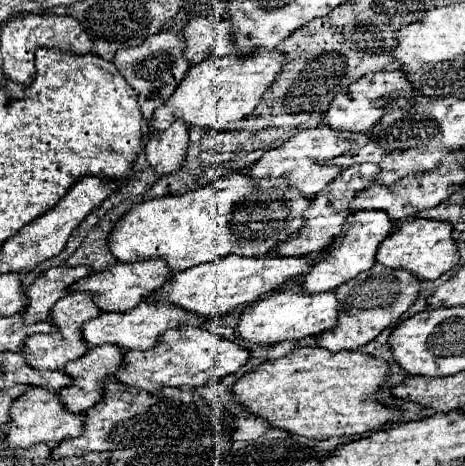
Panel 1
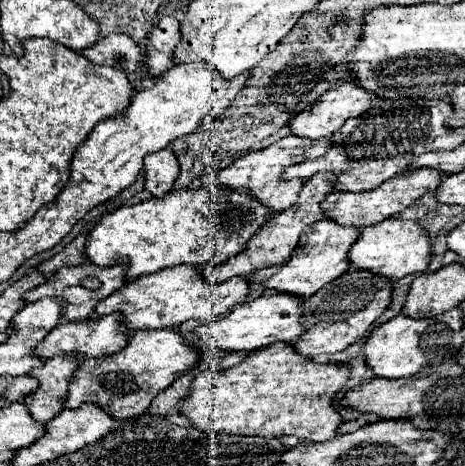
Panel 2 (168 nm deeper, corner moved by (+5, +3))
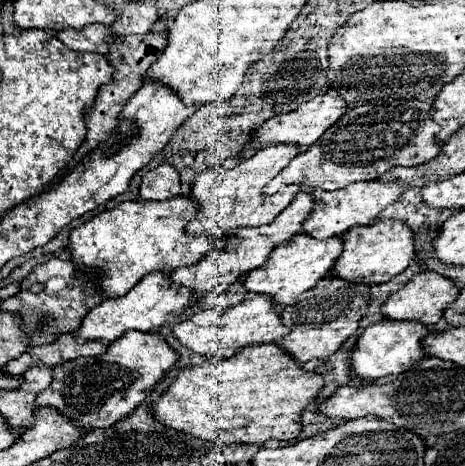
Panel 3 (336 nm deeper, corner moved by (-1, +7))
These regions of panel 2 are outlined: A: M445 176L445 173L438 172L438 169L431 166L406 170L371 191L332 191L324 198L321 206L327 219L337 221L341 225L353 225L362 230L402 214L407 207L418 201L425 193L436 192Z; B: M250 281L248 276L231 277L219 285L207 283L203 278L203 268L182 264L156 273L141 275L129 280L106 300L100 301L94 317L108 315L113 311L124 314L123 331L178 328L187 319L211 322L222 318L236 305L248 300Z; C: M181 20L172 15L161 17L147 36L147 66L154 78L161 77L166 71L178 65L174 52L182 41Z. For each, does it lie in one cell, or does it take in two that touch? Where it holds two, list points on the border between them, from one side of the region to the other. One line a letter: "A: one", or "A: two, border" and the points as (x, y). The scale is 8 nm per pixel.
A: one
B: one
C: one

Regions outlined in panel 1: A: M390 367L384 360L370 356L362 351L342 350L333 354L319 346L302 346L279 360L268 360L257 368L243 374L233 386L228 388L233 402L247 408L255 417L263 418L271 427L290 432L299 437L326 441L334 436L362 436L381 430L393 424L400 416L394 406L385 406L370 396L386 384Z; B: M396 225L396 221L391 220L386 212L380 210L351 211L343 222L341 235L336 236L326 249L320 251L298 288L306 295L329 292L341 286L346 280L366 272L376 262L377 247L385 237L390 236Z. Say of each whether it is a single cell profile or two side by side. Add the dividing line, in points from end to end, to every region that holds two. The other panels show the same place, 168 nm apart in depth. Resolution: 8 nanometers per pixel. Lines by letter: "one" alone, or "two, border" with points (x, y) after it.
A: one
B: one

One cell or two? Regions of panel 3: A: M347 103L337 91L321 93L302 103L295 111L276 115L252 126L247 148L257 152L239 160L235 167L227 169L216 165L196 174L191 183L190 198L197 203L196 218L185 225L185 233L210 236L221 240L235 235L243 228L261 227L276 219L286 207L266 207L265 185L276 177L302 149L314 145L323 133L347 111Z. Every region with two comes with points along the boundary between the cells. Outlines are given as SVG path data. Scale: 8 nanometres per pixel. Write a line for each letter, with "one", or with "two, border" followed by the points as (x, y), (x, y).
A: two, border (302, 148), (300, 146), (278, 143), (270, 144), (257, 150)

